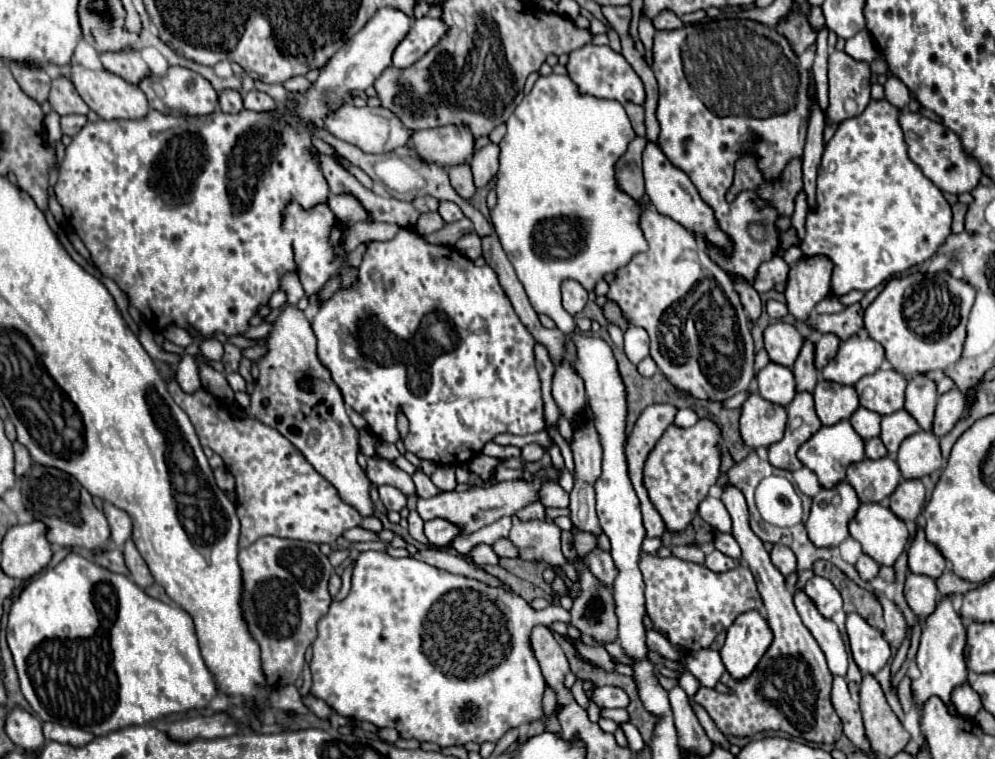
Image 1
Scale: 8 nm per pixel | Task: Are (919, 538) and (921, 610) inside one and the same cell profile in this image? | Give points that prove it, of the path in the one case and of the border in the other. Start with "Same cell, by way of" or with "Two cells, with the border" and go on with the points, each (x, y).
Two cells, with the border (909, 571), (914, 572), (915, 574), (924, 574), (925, 576), (929, 576), (929, 578), (933, 578), (933, 580), (936, 581)

